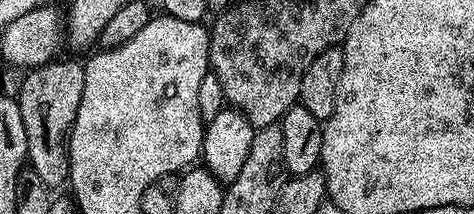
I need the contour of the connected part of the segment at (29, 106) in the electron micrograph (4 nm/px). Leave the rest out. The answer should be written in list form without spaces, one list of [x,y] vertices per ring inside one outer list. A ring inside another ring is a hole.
[[[60,62],[43,63],[40,67],[31,68],[25,74],[28,76],[18,94],[22,125],[26,125],[27,162],[30,169],[38,173],[42,181],[46,181],[49,189],[57,189],[68,183],[68,134],[76,120],[84,84],[84,68],[79,62]]]

